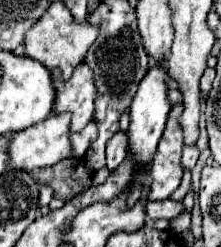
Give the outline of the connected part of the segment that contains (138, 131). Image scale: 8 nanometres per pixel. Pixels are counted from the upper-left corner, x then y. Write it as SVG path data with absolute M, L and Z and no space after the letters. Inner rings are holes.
M166 63L164 67L156 67L152 65L146 73L146 77L140 81L140 87L136 91L136 97L132 99L130 105L130 151L136 155L136 159L140 159L142 165L146 165L154 153L156 153L156 145L160 141L160 135L164 131L164 123L168 119L168 113L172 109L170 101L168 101L168 71L166 71Z

